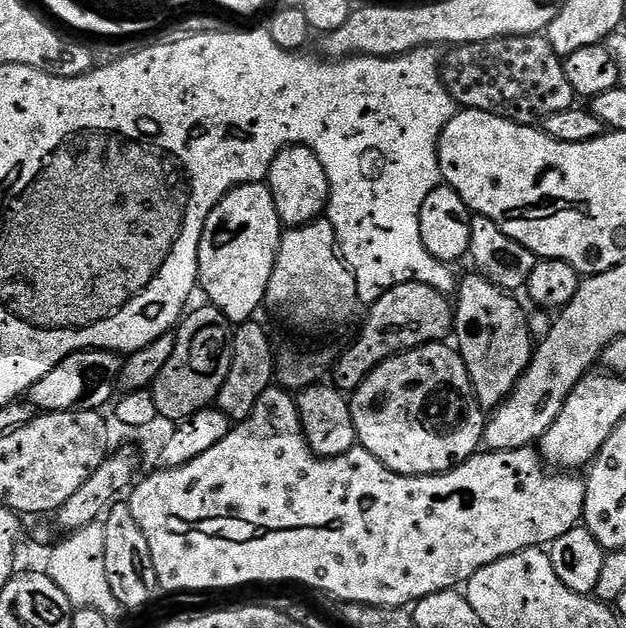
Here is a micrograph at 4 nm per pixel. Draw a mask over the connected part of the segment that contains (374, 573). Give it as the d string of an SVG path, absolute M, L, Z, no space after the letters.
M277 384L271 385L270 389L264 392L264 396L260 396L254 411L243 422L231 428L228 436L220 440L220 444L208 448L204 456L196 456L196 460L171 470L158 468L155 474L148 475L142 483L140 482L129 491L128 505L136 524L140 524L140 532L144 532L144 540L148 540L152 568L163 591L234 590L237 586L250 586L253 582L303 582L314 590L323 590L324 593L331 594L338 602L403 608L421 601L424 597L432 596L433 593L461 587L470 581L477 570L504 556L512 556L521 550L549 547L551 542L564 536L564 532L573 530L583 521L586 490L586 483L581 477L578 479L578 476L570 472L551 472L534 446L525 446L519 450L479 452L448 472L415 478L392 472L387 466L380 464L376 456L372 456L359 445L355 445L354 449L344 452L338 458L320 458L311 452L306 443L295 395Z

